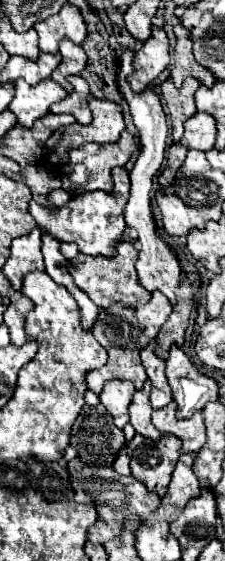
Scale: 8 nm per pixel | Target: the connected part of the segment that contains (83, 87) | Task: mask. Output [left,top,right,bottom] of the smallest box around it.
[50,76,92,124]

